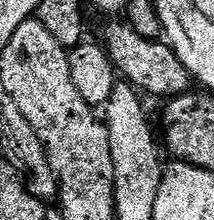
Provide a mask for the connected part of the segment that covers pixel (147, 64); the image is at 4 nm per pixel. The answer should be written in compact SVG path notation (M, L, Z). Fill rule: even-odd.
M124 20L110 22L113 23L110 24L105 38L103 37L103 44L109 51L109 59L116 66L118 75L121 75L128 85L140 88L146 95L154 94L155 97L161 98L160 100L190 93L192 86L189 85L194 85L195 80L189 74L189 70L183 68L183 64L175 56L168 42L164 40L152 42L139 36L139 32L135 32L135 28L131 28Z

